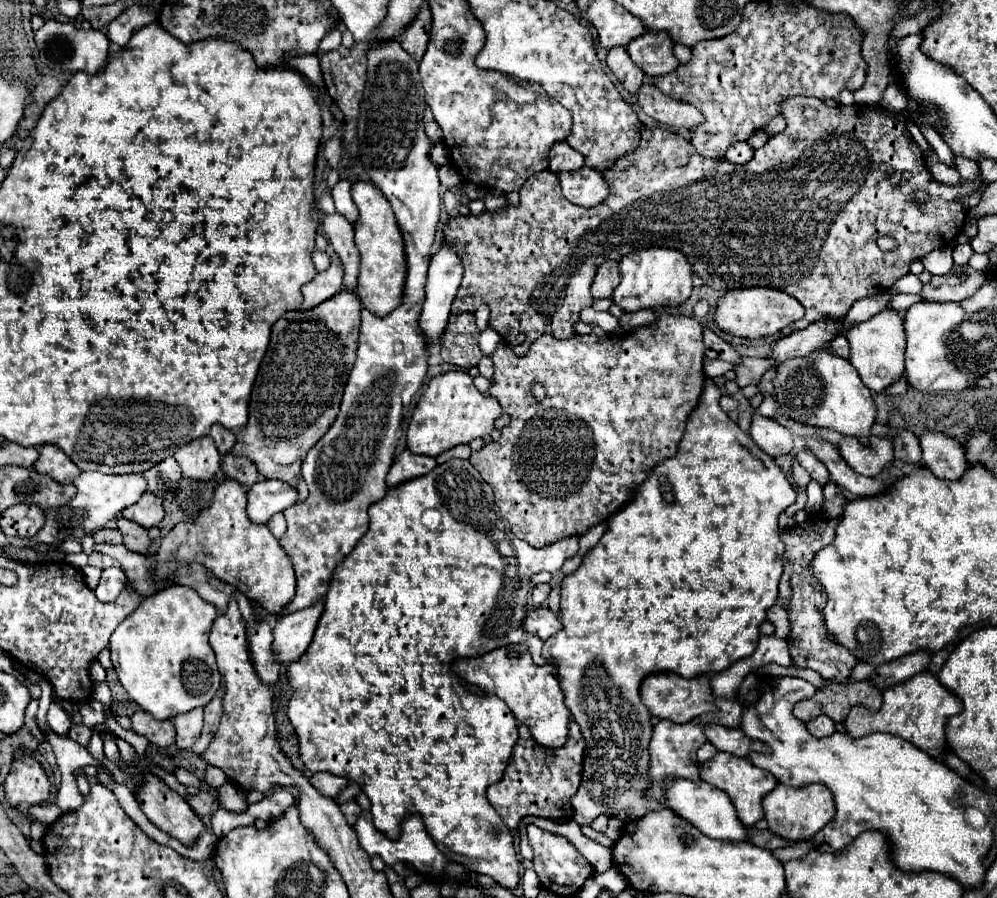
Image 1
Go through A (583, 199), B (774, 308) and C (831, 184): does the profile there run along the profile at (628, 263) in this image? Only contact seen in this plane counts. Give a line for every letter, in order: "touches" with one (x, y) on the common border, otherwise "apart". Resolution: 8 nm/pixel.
A: apart
B: apart
C: touches (664, 246)

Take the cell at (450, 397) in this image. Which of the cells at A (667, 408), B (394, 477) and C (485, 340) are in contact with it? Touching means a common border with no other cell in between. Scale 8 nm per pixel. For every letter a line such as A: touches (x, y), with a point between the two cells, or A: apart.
A: touches (496, 400)
B: touches (419, 453)
C: apart

